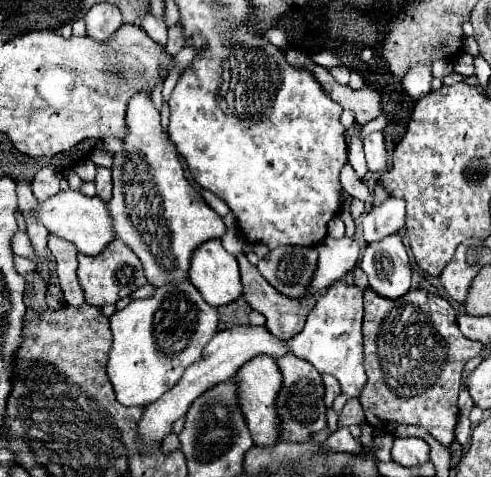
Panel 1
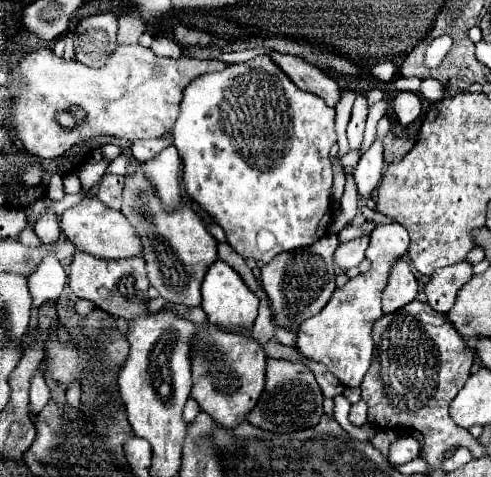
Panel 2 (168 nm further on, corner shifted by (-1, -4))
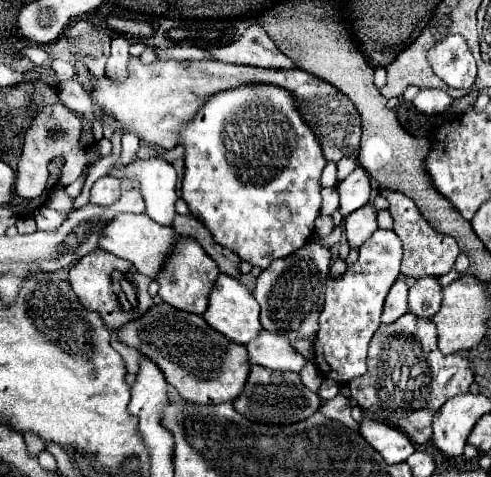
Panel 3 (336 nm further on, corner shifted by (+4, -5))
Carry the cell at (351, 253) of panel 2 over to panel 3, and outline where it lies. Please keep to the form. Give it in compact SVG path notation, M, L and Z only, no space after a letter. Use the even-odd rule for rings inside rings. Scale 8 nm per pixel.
M366 203L362 209L350 213L344 219L344 231L346 231L346 239L350 245L358 247L362 241L366 241L374 229L378 229L376 225L376 207L374 203Z

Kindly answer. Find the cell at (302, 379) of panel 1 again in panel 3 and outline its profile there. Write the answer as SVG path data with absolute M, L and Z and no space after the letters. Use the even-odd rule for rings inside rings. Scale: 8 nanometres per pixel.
M252 365L242 395L238 395L238 399L234 399L232 403L234 403L234 409L246 415L250 421L290 425L290 423L298 423L310 417L312 413L316 413L320 407L320 397L302 385L298 373L272 371L260 365Z

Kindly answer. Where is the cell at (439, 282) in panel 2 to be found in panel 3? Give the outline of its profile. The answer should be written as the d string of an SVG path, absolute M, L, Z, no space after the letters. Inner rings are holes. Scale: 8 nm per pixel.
M422 277L408 291L408 311L416 317L430 319L434 313L438 313L440 301L442 287L436 277Z

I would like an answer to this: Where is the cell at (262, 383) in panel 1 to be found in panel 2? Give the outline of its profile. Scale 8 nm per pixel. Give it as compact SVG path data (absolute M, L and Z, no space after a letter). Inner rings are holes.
M199 326L193 340L193 388L191 396L203 412L209 412L215 422L225 428L235 428L247 420L247 414L259 402L265 386L267 356L259 342L239 334L231 334L213 326Z

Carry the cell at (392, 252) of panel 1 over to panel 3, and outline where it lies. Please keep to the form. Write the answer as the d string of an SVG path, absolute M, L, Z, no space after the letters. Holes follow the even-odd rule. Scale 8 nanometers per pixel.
M398 279L384 303L384 313L382 313L382 323L394 323L398 317L402 317L408 311L408 285Z

